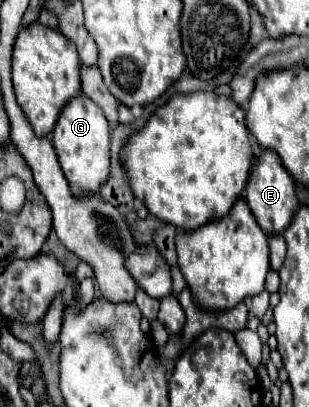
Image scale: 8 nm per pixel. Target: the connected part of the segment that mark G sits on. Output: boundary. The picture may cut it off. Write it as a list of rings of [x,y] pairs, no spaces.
[[[84,93],[70,99],[58,115],[52,131],[52,143],[72,191],[78,191],[78,195],[84,191],[96,193],[108,177],[110,163],[110,125],[100,107],[96,107],[96,103],[92,103],[92,99],[88,99]]]

